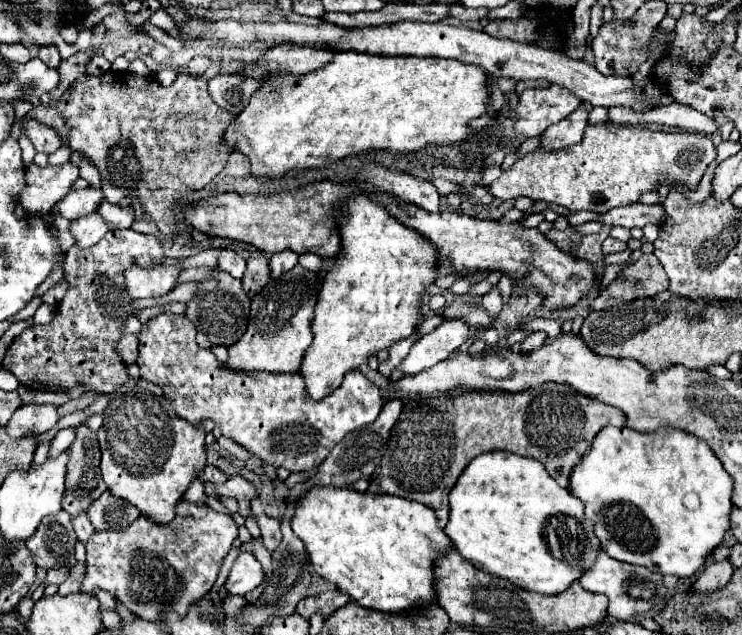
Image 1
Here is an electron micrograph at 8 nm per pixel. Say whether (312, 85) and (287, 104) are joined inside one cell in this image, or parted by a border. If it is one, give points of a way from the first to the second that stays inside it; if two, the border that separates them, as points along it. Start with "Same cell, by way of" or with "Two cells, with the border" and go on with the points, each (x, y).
Same cell, by way of (299, 92)

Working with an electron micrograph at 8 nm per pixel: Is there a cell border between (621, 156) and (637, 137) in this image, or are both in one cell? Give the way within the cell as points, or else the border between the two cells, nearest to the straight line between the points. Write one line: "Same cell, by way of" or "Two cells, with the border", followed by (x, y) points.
Same cell, by way of (629, 148)

